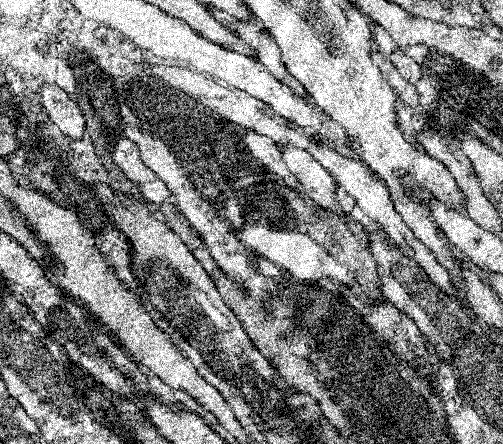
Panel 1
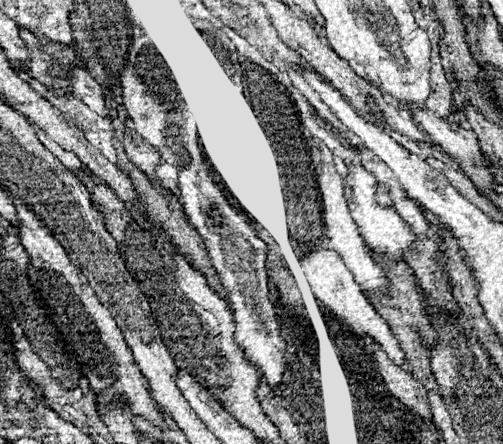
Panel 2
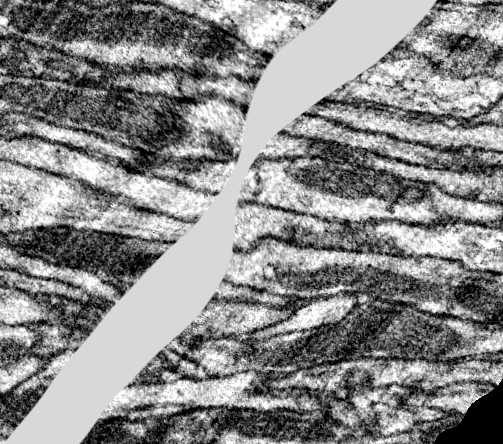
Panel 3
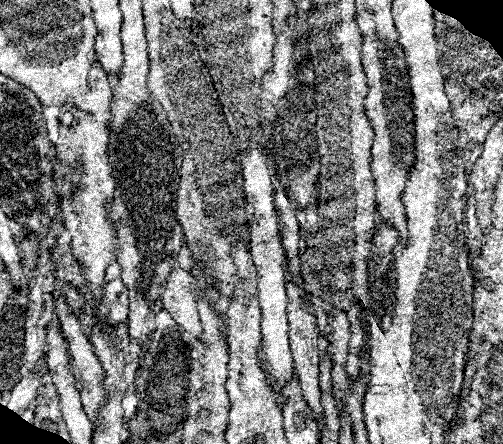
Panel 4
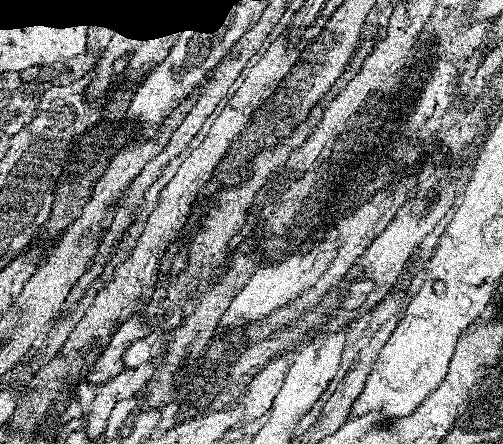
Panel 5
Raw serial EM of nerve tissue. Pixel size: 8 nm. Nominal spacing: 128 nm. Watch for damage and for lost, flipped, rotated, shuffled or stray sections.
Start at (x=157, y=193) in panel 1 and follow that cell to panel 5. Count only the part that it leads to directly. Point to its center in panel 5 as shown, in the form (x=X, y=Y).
(x=138, y=353)

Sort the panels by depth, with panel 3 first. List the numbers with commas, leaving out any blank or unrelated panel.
3, 4, 2, 1, 5

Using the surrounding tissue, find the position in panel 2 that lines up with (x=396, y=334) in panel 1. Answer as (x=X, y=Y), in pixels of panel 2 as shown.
(x=391, y=339)

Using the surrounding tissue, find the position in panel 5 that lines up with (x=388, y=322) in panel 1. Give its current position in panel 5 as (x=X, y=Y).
(x=409, y=162)

